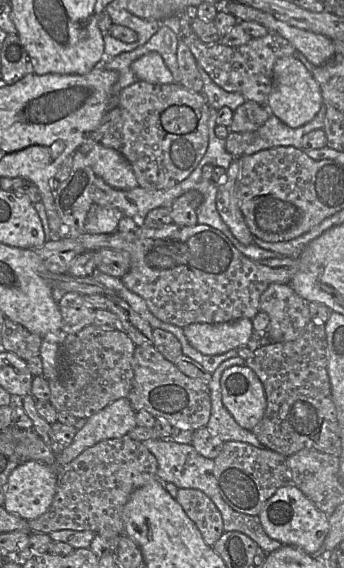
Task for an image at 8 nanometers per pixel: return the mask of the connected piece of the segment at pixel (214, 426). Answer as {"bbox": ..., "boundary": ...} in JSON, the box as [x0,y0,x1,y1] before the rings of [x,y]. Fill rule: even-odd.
{"bbox":[206,357,267,449],"boundary":[[[233,357],[222,362],[212,373],[212,378],[208,383],[211,398],[211,415],[206,427],[224,442],[240,441],[261,449],[267,449],[267,446],[259,442],[251,431],[241,427],[235,421],[222,402],[220,386],[222,373],[229,367],[245,365],[245,362],[246,360],[243,358]]]}

